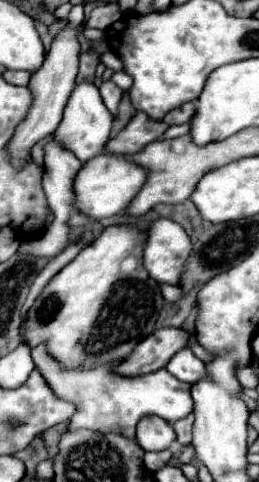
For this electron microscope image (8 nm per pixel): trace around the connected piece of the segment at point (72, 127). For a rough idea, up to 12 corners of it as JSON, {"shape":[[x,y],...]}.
{"shape":[[77,83],[55,135],[87,161],[109,141],[99,89]]}

